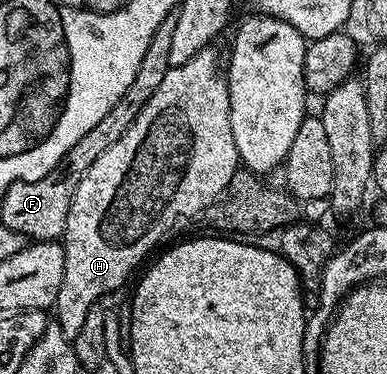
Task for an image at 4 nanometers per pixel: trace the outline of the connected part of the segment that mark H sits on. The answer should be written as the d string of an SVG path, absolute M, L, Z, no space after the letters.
M211 46L202 48L189 58L189 62L169 69L161 86L153 90L153 98L145 102L129 130L125 130L125 134L121 134L121 138L117 138L117 142L113 142L113 146L89 166L85 178L81 178L61 237L65 278L61 278L61 290L57 290L53 305L54 323L61 326L61 334L65 334L67 340L74 342L77 330L81 330L85 322L85 314L100 303L102 296L117 291L131 275L136 275L135 267L152 255L151 247L178 220L203 214L219 199L233 174L241 168L237 142L233 142L233 126L229 122L227 77L221 71L221 64L219 68L219 56L215 50Z

